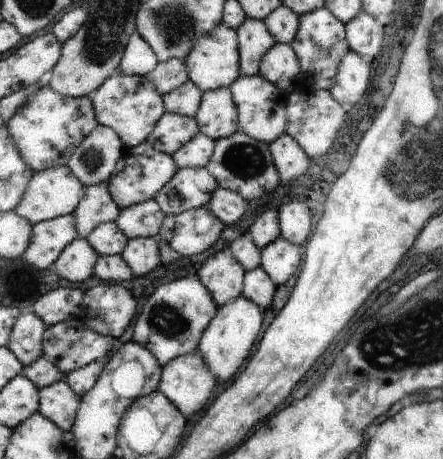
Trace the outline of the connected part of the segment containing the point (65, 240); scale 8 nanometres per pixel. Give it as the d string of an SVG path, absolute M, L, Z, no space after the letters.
M61 215L34 227L34 237L24 260L35 269L53 269L61 255L80 238L75 215Z

